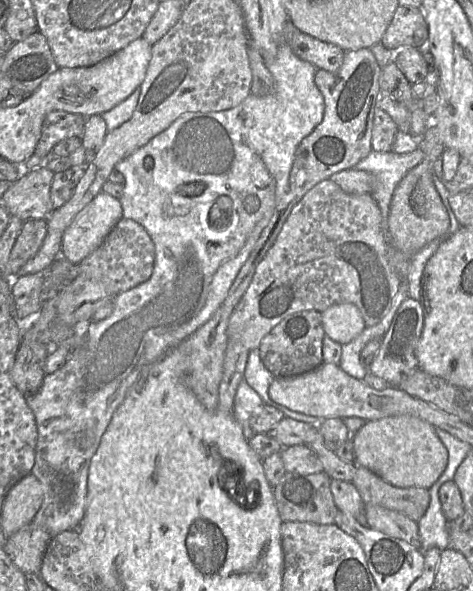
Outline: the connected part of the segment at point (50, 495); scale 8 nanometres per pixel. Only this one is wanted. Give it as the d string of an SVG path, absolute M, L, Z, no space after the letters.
M288 21L284 27L282 41L276 57L270 64L265 65L275 81L275 91L273 94L260 97L250 93L239 105L223 111L185 113L173 121L164 131L119 161L114 167L114 169L121 172L125 177L123 194L119 199L122 204L123 217L136 221L149 233L155 245L154 268L147 281L115 296L112 314L99 322L91 321L86 332L85 343L71 350L66 363L60 369L54 373L45 375L42 386L38 392L26 397L27 404L35 416L38 430L35 462L31 473L37 477L43 488L43 502L31 524L46 530L51 537L63 531L77 530L80 526L85 513L88 493L88 472L91 459L100 444L101 437L109 425L114 412L125 399L129 388L139 378L142 369L158 360L168 350L188 339L211 319L216 310L214 310L211 315L207 314L207 309L202 313L201 311L205 306L214 274L224 262L235 257L240 252L256 225L263 219L271 217L275 202L281 200L283 195L289 190L289 175L296 149L300 142L321 123L325 110L323 95L314 82L317 68L311 63L298 58L288 45L288 43L290 43L290 33L295 30L296 28L292 22Z

